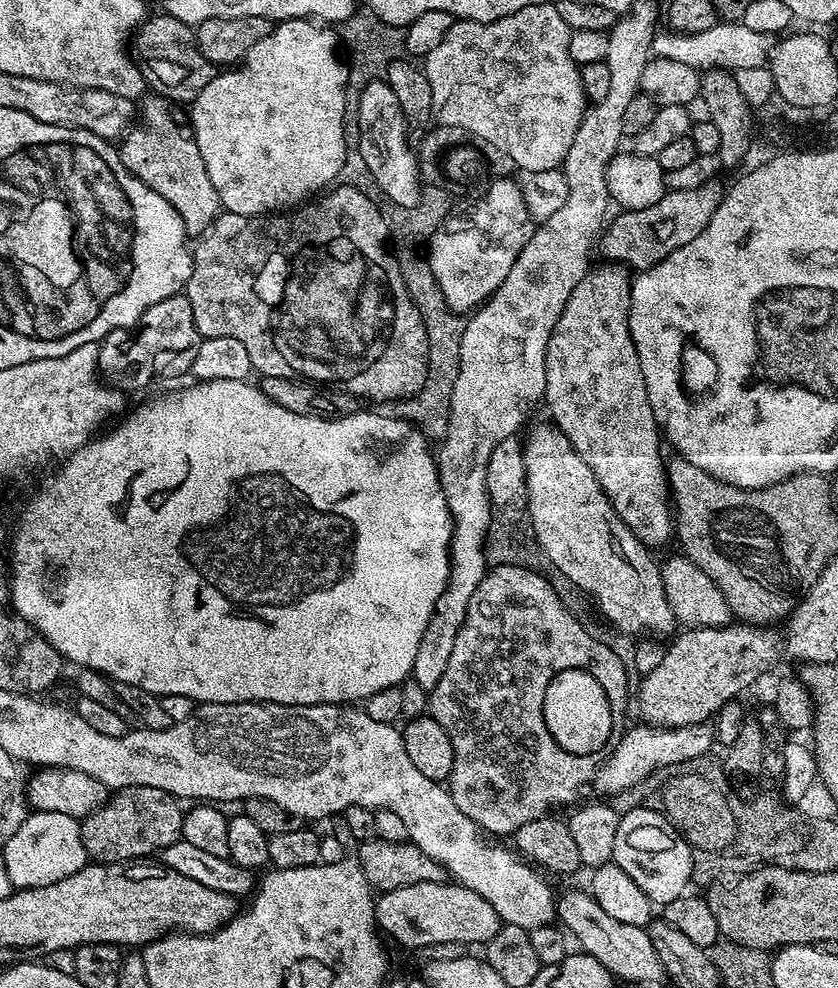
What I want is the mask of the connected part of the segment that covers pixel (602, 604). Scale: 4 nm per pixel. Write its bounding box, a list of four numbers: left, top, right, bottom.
[522,422,678,638]

